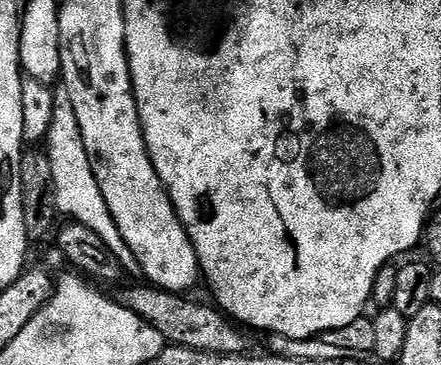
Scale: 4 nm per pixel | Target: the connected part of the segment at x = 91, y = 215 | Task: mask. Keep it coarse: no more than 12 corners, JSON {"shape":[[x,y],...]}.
{"shape":[[67,92],[45,140],[58,214],[85,223],[139,271],[93,169]]}

